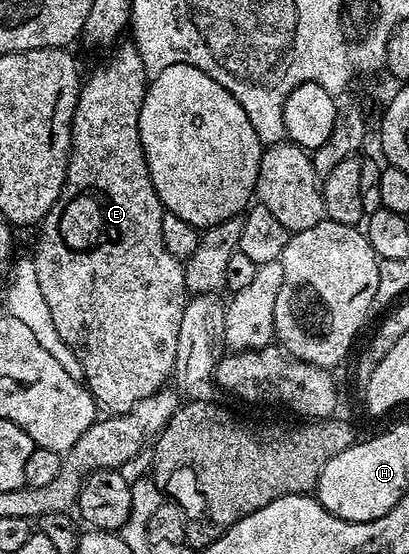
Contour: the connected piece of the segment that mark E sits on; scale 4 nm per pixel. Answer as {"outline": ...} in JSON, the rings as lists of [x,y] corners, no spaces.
{"outline":[[[121,41],[108,52],[109,55],[81,84],[81,93],[77,97],[77,108],[73,114],[73,150],[69,153],[69,168],[65,174],[65,184],[55,201],[55,205],[45,214],[39,224],[41,240],[37,243],[37,252],[32,252],[35,273],[39,277],[39,289],[43,292],[43,301],[47,301],[47,309],[51,309],[51,321],[55,321],[55,329],[59,329],[59,337],[77,355],[83,372],[83,382],[96,399],[98,408],[105,407],[110,416],[122,415],[131,410],[139,401],[151,397],[173,375],[175,365],[175,349],[179,341],[179,321],[183,321],[187,292],[185,290],[185,269],[182,260],[171,257],[167,253],[167,245],[163,245],[163,217],[166,210],[155,193],[155,185],[151,185],[151,173],[147,169],[147,161],[143,153],[143,145],[139,137],[139,113],[143,109],[143,97],[147,86],[147,72],[143,65],[143,57],[139,57],[137,46],[132,41]]]}

